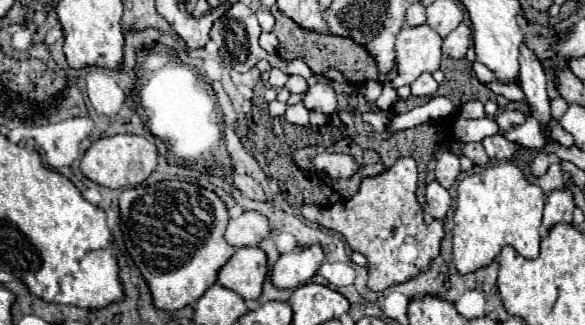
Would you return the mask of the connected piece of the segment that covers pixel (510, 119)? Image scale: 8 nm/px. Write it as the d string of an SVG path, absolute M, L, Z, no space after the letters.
M502 111L496 115L496 123L502 127L502 131L508 131L510 127L522 125L526 121L526 115L520 111Z

